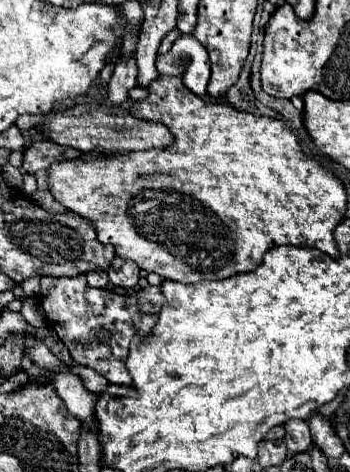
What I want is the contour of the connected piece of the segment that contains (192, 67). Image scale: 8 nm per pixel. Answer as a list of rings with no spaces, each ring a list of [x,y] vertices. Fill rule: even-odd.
[[[178,37],[166,55],[158,55],[158,73],[180,75],[184,85],[198,97],[208,97],[206,85],[210,79],[208,51],[196,37]]]

